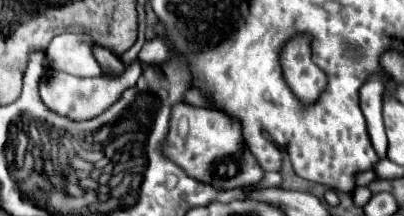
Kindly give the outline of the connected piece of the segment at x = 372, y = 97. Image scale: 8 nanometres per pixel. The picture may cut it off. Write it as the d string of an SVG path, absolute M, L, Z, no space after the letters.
M371 75L365 85L359 89L361 97L361 111L367 119L367 131L373 143L373 149L385 157L387 155L387 137L385 137L385 127L383 127L383 117L381 117L381 105L383 105L383 91L385 91L387 77L381 75Z

